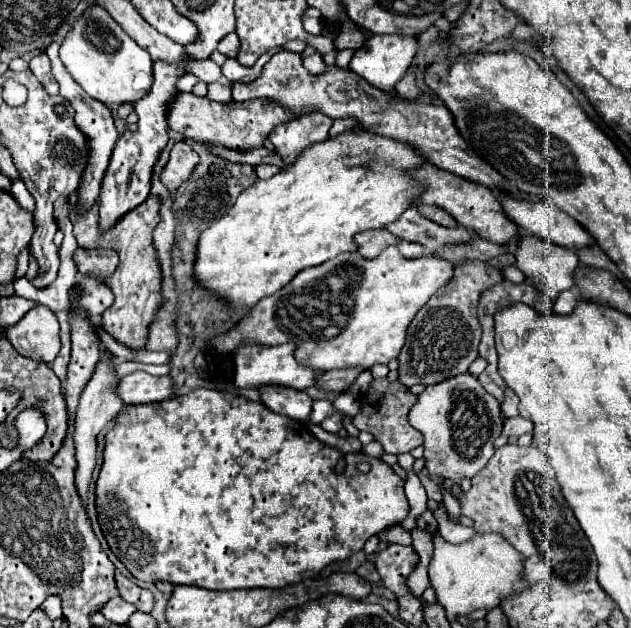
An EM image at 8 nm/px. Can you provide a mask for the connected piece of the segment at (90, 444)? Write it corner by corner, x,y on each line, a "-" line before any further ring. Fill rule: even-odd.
108,354
102,356
102,360
96,366
94,376
88,380
88,384
82,390
80,396
80,404
78,410
74,414
74,448
76,448
76,488
78,488
78,496
82,500
82,506
88,510
88,486
92,482
92,470
96,466
96,454
98,454
98,434
106,428
106,424
120,412
120,408
124,406
122,400
114,394
114,384
118,380
118,376
112,370
112,358

